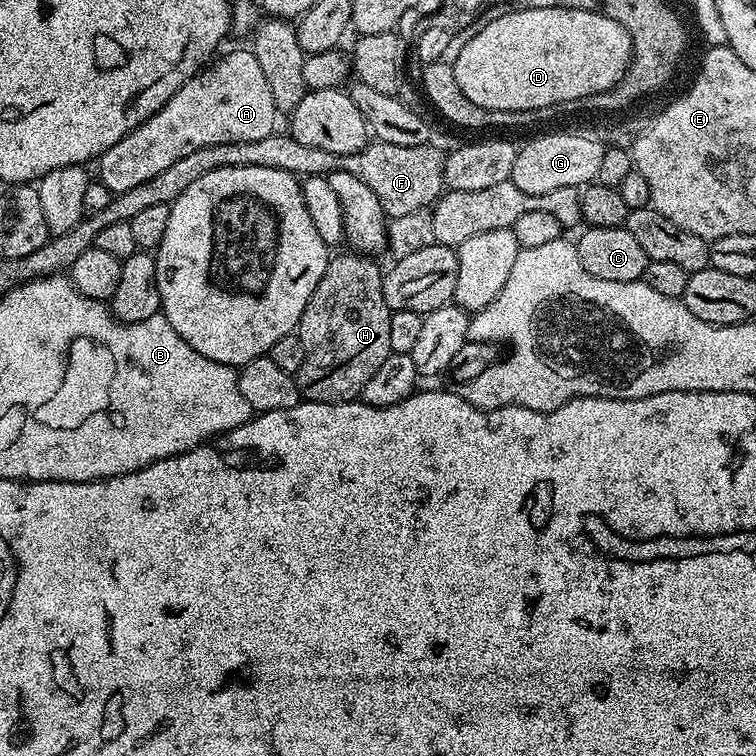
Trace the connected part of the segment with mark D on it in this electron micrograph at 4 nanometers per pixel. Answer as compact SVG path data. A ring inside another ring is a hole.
M560 8L519 9L510 14L502 14L489 24L484 24L482 30L478 30L478 34L474 34L474 38L470 38L466 42L466 46L462 46L458 58L451 66L454 78L458 78L458 90L462 90L462 94L466 94L466 98L470 98L470 102L482 106L492 114L498 114L498 112L515 112L515 114L521 114L523 112L531 112L533 108L545 108L551 104L563 106L569 104L571 100L581 100L587 96L593 96L596 92L606 92L622 79L631 60L632 40L630 34L623 25L604 15L601 11L587 12L586 10L580 9Z

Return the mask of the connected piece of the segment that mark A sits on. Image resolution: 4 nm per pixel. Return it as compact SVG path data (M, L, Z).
M247 47L222 56L187 80L158 114L102 153L98 158L98 176L112 193L131 190L146 182L146 178L162 174L166 166L174 166L178 158L186 158L186 154L194 154L194 150L202 146L214 146L218 142L254 142L254 138L266 138L277 131L274 94L270 94L258 58L254 58Z

